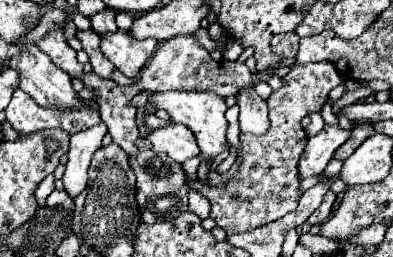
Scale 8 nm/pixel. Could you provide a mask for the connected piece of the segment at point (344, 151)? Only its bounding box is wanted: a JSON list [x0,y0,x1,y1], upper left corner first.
[334,125,372,161]

